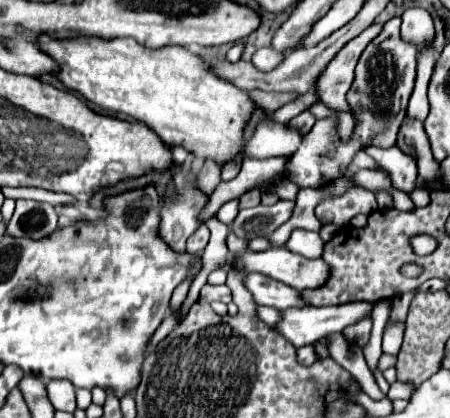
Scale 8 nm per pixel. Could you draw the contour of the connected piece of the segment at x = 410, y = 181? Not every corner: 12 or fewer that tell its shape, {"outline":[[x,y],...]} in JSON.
{"outline":[[398,146],[366,150],[404,192],[416,186],[416,158]]}

